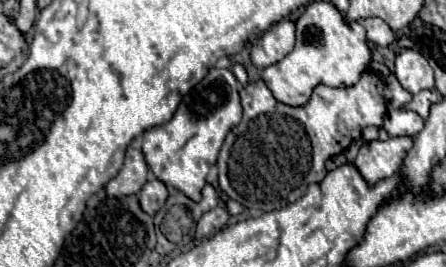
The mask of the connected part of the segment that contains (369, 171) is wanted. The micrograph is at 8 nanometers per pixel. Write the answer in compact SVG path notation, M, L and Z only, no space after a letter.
M388 137L386 141L376 139L360 147L354 165L364 175L364 179L374 185L376 181L386 179L400 169L410 147L412 137Z

